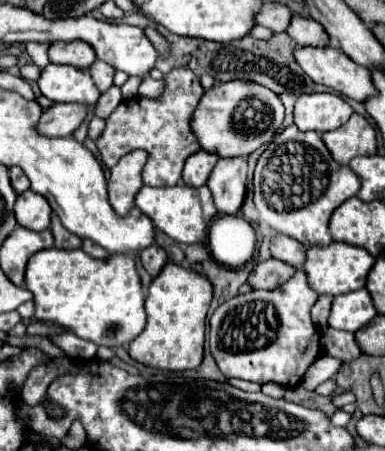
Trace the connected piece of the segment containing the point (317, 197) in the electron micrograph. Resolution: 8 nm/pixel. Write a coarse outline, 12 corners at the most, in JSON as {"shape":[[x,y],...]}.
{"shape":[[286,127],[260,155],[260,219],[330,245],[360,179],[316,131]]}

